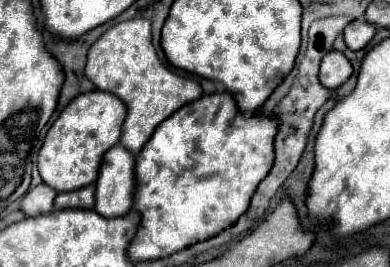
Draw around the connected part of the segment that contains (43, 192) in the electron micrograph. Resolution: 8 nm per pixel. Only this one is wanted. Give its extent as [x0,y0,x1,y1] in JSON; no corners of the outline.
[21,184,57,216]

